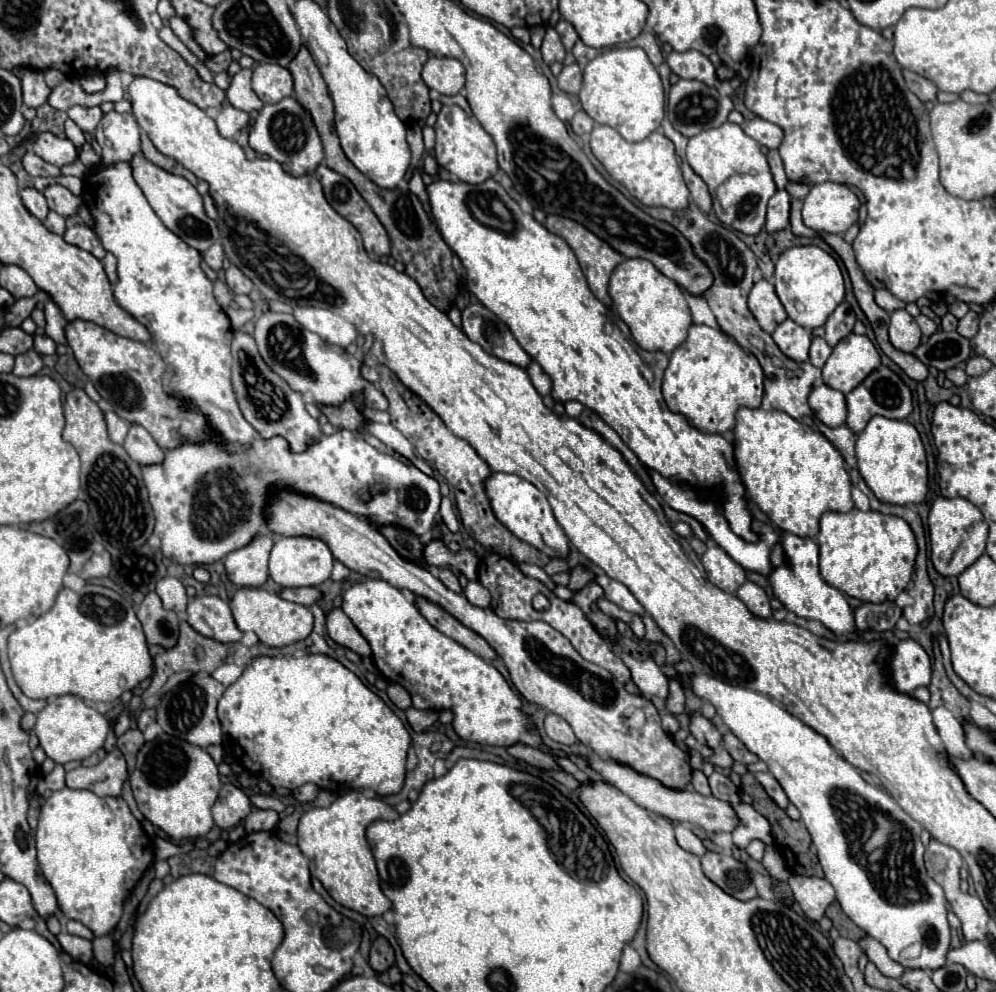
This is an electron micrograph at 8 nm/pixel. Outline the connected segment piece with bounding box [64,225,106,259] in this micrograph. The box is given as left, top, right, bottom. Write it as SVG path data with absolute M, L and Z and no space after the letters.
M68 225L68 229L64 231L64 239L68 243L92 253L96 259L104 259L104 255L106 255L98 235L86 225Z

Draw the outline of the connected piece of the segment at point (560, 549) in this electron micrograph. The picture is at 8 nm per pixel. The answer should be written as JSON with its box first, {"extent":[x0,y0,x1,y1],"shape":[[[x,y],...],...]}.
{"extent":[486,473,570,559],"shape":[[[492,473],[486,479],[486,491],[490,497],[490,505],[494,509],[494,515],[500,523],[504,523],[518,539],[530,543],[538,551],[546,553],[548,557],[562,557],[566,559],[570,553],[570,541],[564,535],[564,529],[554,519],[554,513],[550,509],[550,503],[542,491],[538,491],[530,481],[520,479],[518,475],[508,473]]]}

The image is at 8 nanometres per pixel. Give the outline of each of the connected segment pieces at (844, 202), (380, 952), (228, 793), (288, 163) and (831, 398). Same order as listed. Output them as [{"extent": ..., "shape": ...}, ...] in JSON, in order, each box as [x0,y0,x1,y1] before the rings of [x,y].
[{"extent":[802,181,860,233],"shape":[[[824,181],[806,195],[802,221],[814,231],[846,233],[858,221],[858,209],[860,199],[850,187]]]},{"extent":[368,937,394,973],"shape":[[[378,937],[372,943],[368,963],[376,973],[384,973],[394,963],[394,949],[390,947],[390,943],[384,937]]]},{"extent":[212,783,252,829],"shape":[[[226,783],[222,785],[218,799],[212,807],[212,817],[218,827],[230,829],[242,823],[250,811],[252,811],[252,803],[243,789],[232,783]]]},{"extent":[250,97,324,175],"shape":[[[286,97],[280,103],[264,105],[260,109],[254,127],[250,131],[250,147],[256,153],[264,153],[276,159],[284,167],[284,171],[292,175],[306,175],[324,161],[322,141],[312,123],[312,117],[294,97]]]},{"extent":[810,385,846,427],"shape":[[[818,385],[810,393],[810,409],[828,427],[840,427],[846,423],[844,395],[828,385]]]}]

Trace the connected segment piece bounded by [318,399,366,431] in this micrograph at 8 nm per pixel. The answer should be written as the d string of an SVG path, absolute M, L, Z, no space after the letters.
M346 399L342 405L332 407L332 405L318 405L320 411L328 417L328 421L340 429L340 427L348 427L350 431L356 431L366 419L364 415L354 407L354 403L350 399Z

